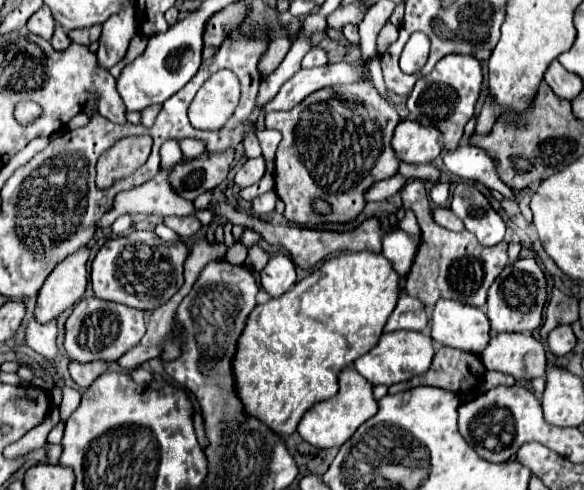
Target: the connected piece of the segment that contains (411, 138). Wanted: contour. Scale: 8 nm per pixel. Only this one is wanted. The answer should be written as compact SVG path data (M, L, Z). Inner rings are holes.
M402 120L392 136L392 148L398 160L408 164L428 164L440 152L440 134L416 120Z

